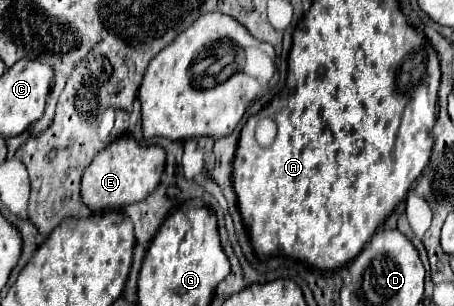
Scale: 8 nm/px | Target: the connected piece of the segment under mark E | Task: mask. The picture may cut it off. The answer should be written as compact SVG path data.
M119 137L105 149L101 149L85 169L81 181L81 197L85 205L89 205L89 209L93 211L137 203L159 185L163 167L165 167L163 147L157 145L143 147L133 137Z

